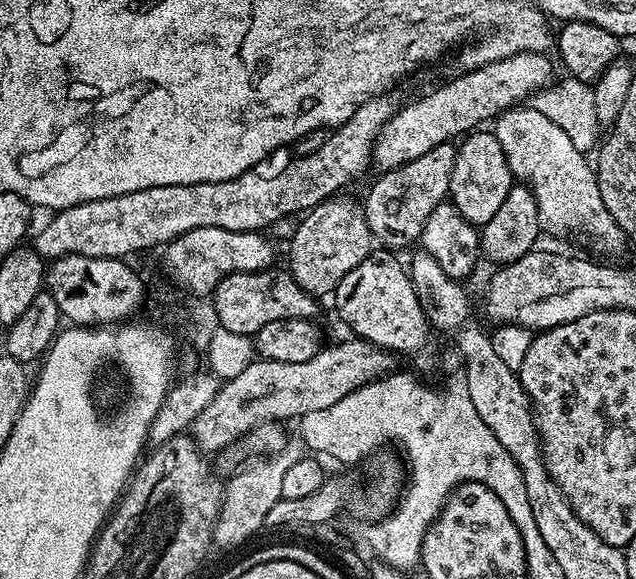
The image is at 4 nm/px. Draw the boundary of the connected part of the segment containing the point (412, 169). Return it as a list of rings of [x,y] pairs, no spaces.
[[[452,142],[434,146],[434,150],[422,154],[422,158],[414,158],[414,162],[406,162],[394,170],[377,175],[368,197],[362,200],[373,241],[380,243],[381,240],[384,243],[381,245],[388,250],[401,250],[407,244],[419,241],[426,218],[430,218],[430,210],[445,203],[448,196],[456,149],[457,145]]]

